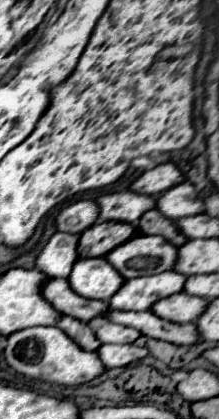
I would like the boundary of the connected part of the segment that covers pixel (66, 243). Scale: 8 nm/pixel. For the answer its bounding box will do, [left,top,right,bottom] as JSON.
[37,233,79,277]

